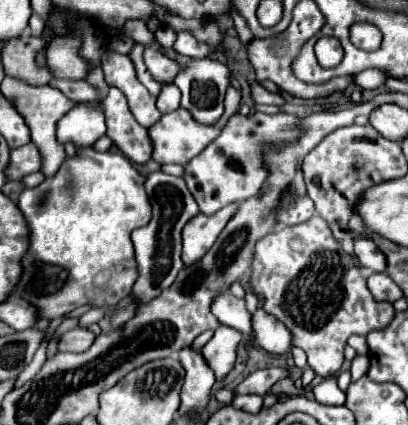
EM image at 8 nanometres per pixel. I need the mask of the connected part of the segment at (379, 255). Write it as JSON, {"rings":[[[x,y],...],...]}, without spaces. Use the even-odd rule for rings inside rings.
{"rings":[[[370,237],[354,239],[354,255],[358,257],[360,265],[370,271],[384,271],[386,269],[386,255],[378,249],[378,245]]]}

